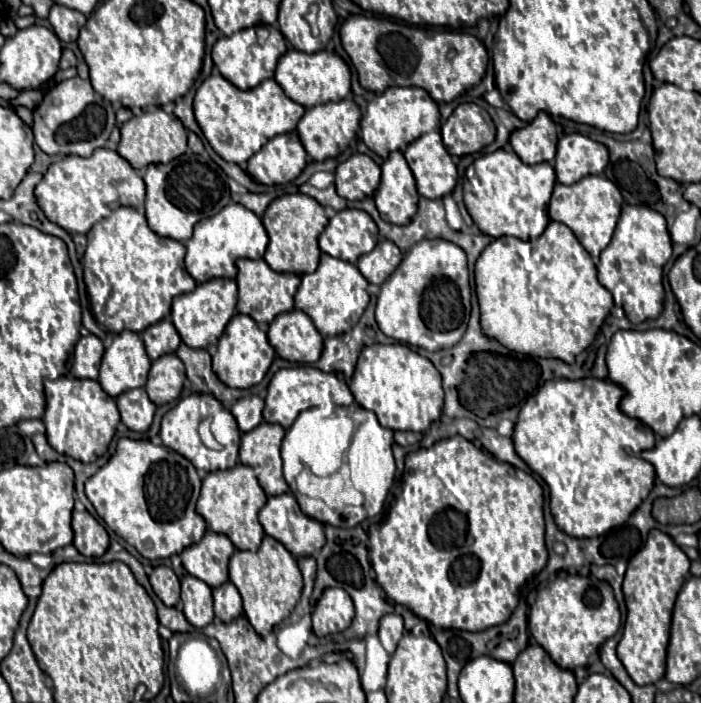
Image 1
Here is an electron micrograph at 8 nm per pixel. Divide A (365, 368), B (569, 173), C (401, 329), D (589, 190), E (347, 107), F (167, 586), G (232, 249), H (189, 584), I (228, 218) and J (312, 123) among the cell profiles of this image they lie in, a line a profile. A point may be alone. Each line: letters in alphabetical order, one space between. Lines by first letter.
A
B
C
D
E J
F
G I
H

